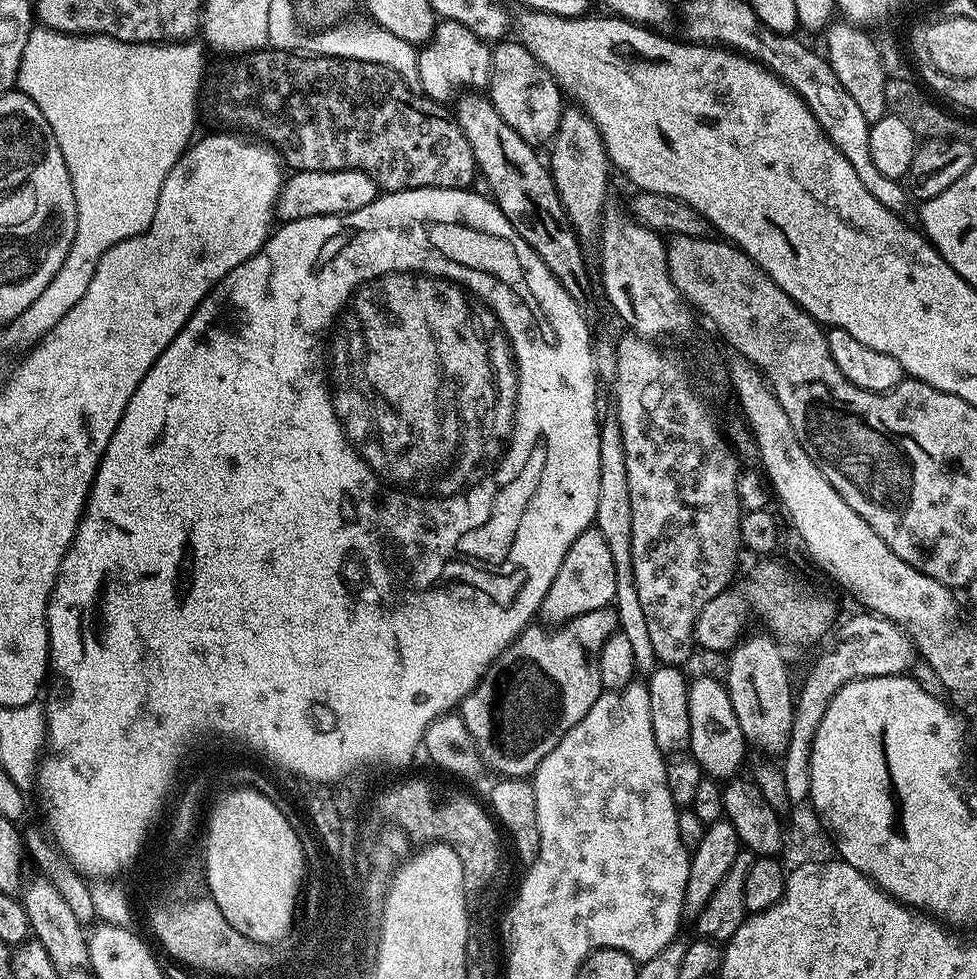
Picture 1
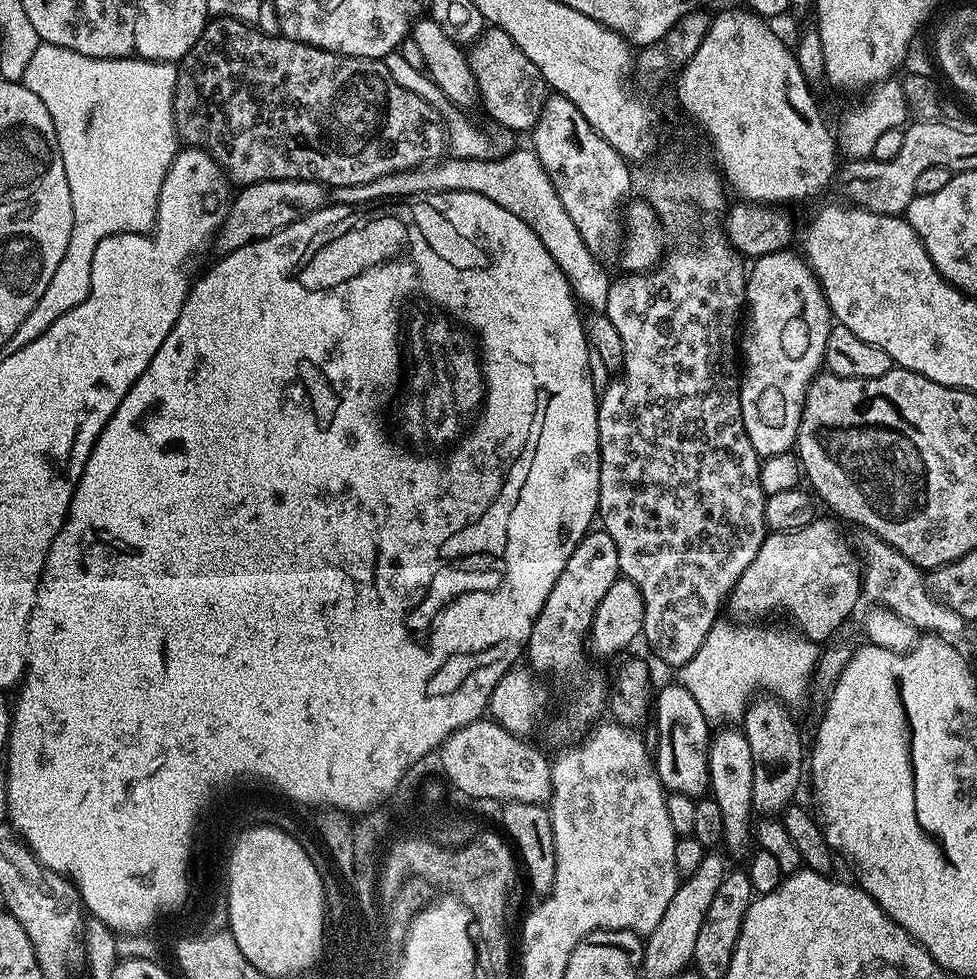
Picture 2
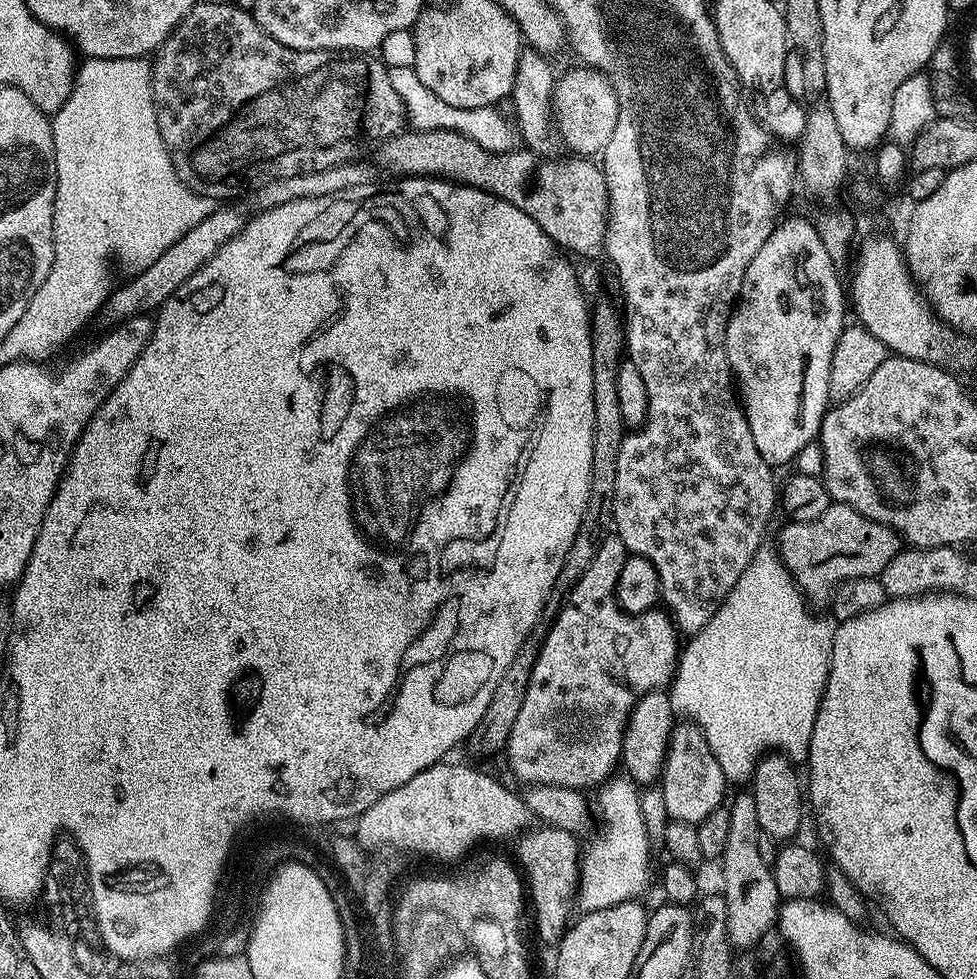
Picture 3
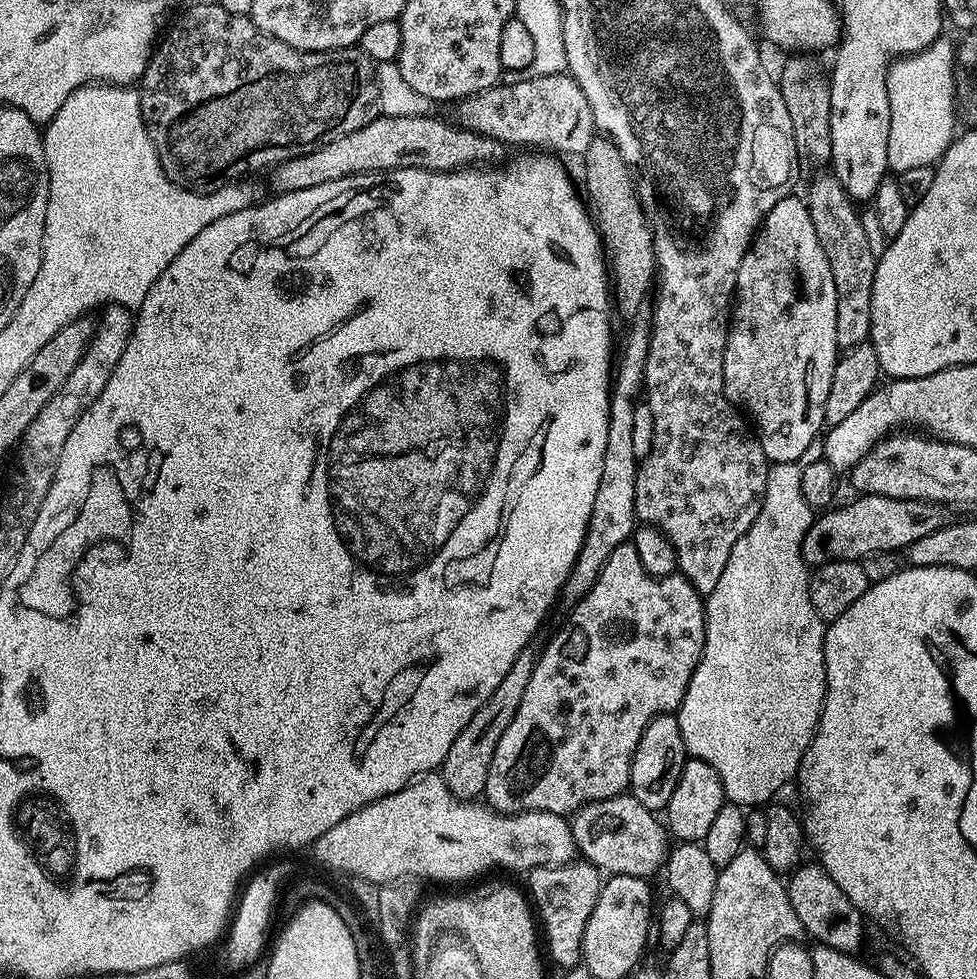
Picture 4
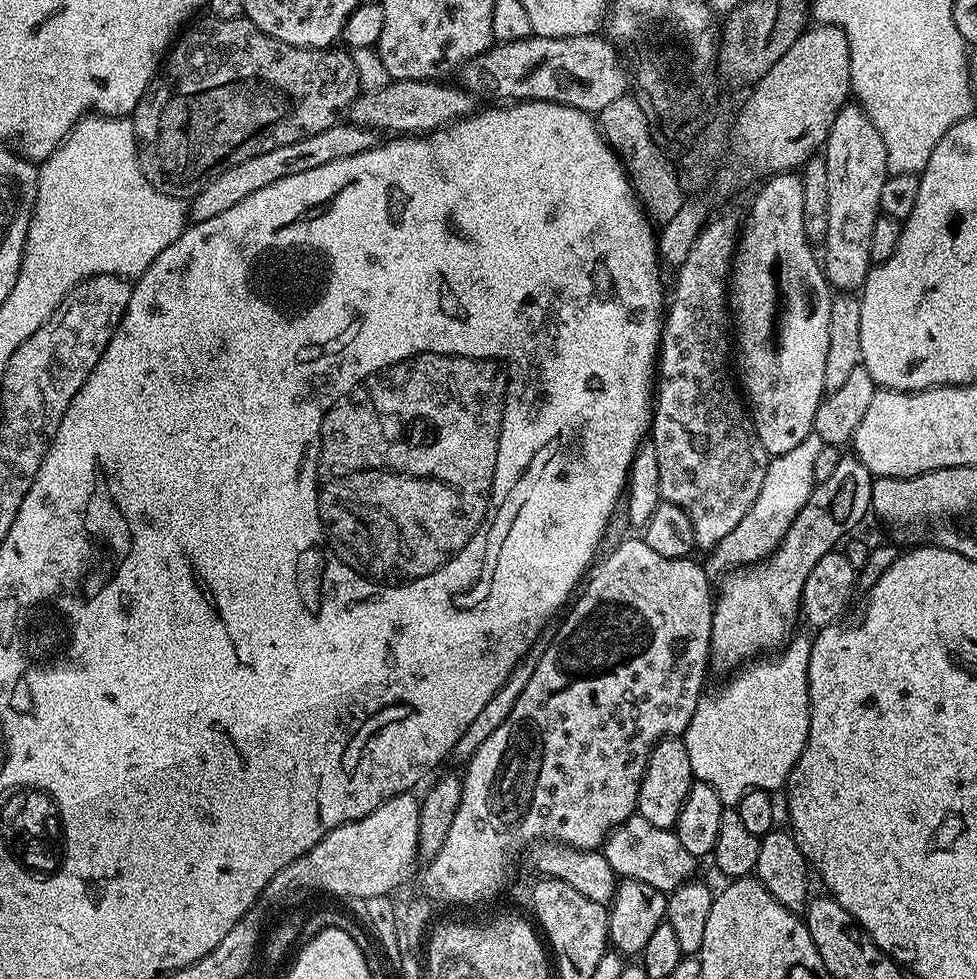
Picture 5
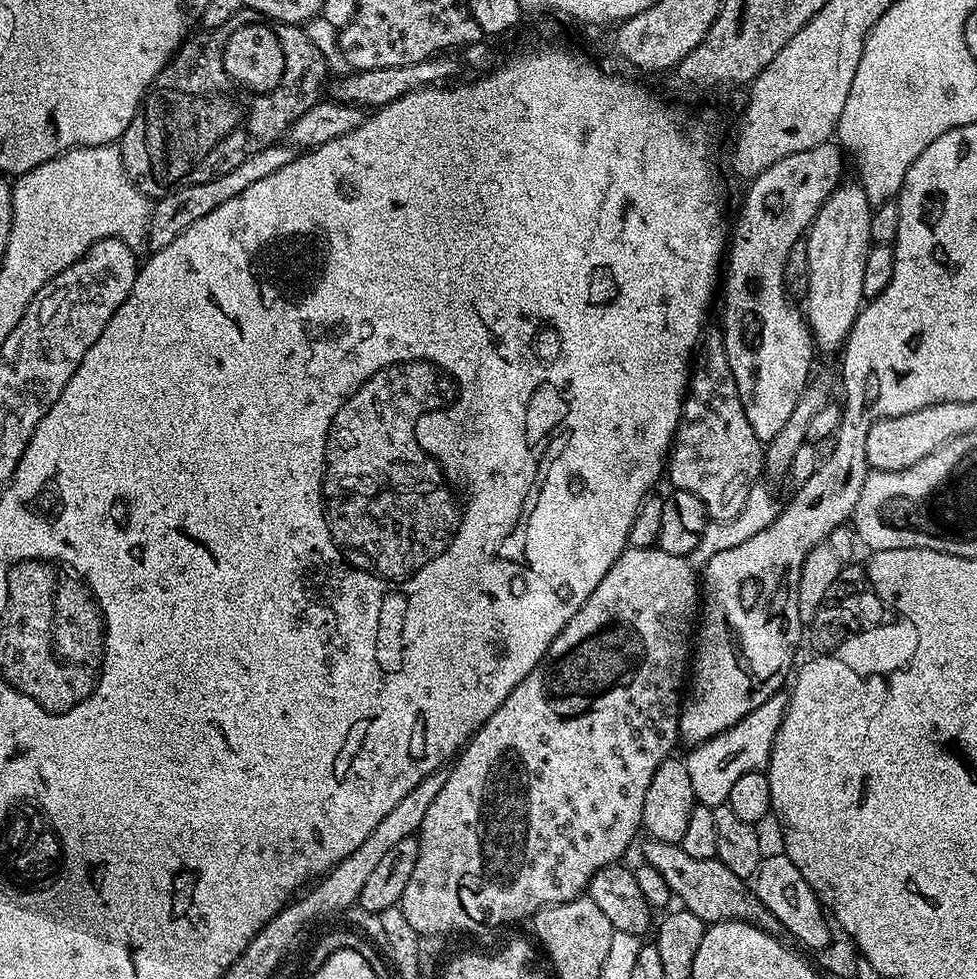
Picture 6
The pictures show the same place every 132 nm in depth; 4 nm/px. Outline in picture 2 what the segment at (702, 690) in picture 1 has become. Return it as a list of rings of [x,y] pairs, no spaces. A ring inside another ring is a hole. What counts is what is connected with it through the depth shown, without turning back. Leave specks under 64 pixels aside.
[[[720,726],[711,733],[708,742],[708,769],[710,770],[711,799],[718,802],[722,810],[722,826],[724,827],[723,847],[728,847],[727,855],[747,857],[754,848],[754,809],[752,795],[754,794],[754,758],[750,758],[750,742],[746,742],[743,731],[736,726]]]

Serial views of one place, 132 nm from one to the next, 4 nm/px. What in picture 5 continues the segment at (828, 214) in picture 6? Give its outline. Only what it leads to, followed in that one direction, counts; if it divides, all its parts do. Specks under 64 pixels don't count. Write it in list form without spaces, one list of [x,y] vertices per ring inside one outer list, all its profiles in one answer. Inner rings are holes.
[[[849,102],[834,118],[822,155],[830,181],[830,227],[822,245],[824,275],[833,289],[860,290],[865,287],[872,264],[870,234],[874,234],[874,222],[881,215],[882,182],[890,174],[886,142],[882,142],[882,134],[878,134],[859,103]]]

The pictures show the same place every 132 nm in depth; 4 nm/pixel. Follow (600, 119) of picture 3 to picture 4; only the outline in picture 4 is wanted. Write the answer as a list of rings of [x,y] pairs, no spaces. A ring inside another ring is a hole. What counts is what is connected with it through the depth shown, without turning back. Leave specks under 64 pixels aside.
[[[529,75],[529,80],[516,78],[513,84],[501,82],[493,88],[482,90],[473,96],[459,101],[455,105],[456,116],[460,127],[469,128],[471,132],[477,132],[483,136],[489,136],[500,141],[505,146],[511,144],[530,144],[534,150],[549,150],[554,154],[560,152],[576,152],[582,154],[590,146],[590,142],[597,139],[598,129],[596,119],[590,110],[590,102],[586,100],[586,94],[582,94],[580,83],[572,79],[571,75],[558,76]]]

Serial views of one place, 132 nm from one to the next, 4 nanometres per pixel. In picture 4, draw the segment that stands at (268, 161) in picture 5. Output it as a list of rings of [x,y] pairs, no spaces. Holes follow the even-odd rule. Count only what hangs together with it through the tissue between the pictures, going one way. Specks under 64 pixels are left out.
[[[377,115],[366,126],[358,130],[350,130],[350,134],[342,134],[342,138],[334,138],[334,142],[326,142],[326,146],[318,146],[310,150],[310,154],[302,154],[276,165],[271,169],[272,192],[293,192],[294,190],[310,190],[310,186],[322,186],[322,182],[338,182],[338,178],[357,176],[367,172],[393,172],[399,168],[421,168],[431,172],[454,172],[473,166],[488,166],[493,162],[505,159],[505,145],[500,141],[471,132],[469,128],[460,127],[459,123],[447,124],[444,120],[435,120],[435,115],[411,116],[410,118],[390,118]]]

